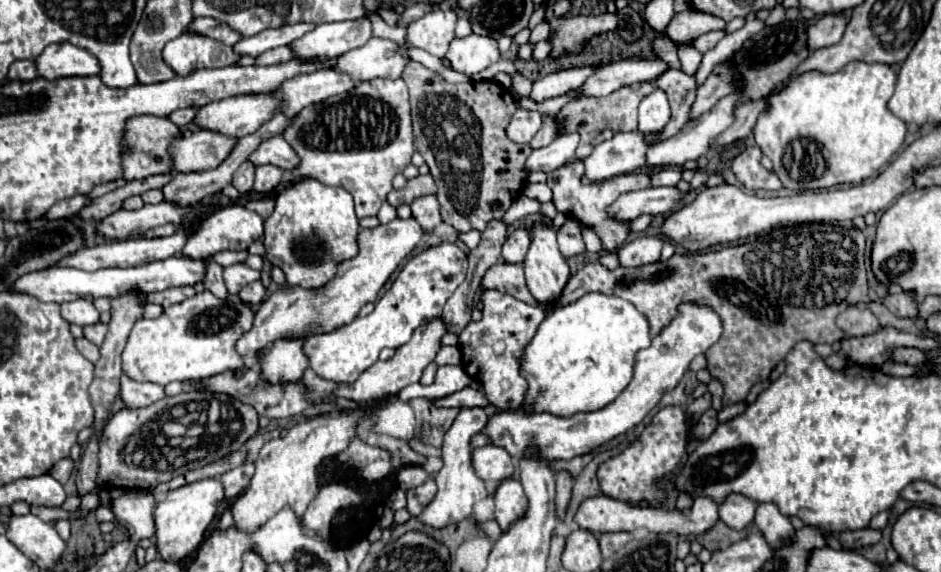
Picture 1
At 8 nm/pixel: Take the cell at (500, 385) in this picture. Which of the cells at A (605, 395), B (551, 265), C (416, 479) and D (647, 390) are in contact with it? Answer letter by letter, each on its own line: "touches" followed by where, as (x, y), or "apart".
A: touches (523, 360)
B: touches (541, 308)
C: apart
D: touches (511, 411)

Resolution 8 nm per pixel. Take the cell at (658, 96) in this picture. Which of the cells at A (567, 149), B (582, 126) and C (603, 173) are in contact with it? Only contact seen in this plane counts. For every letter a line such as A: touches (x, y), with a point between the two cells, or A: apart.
A: apart
B: touches (639, 104)
C: touches (647, 131)

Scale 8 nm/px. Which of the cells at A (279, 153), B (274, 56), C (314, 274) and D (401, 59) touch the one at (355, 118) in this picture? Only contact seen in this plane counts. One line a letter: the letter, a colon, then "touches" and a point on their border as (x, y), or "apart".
A: touches (294, 150)
B: apart
C: touches (339, 187)
D: touches (381, 77)

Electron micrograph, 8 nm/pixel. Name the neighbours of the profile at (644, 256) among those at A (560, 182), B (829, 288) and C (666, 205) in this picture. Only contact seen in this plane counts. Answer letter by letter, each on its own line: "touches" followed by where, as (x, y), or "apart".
A: touches (624, 243)
B: touches (639, 265)
C: apart

